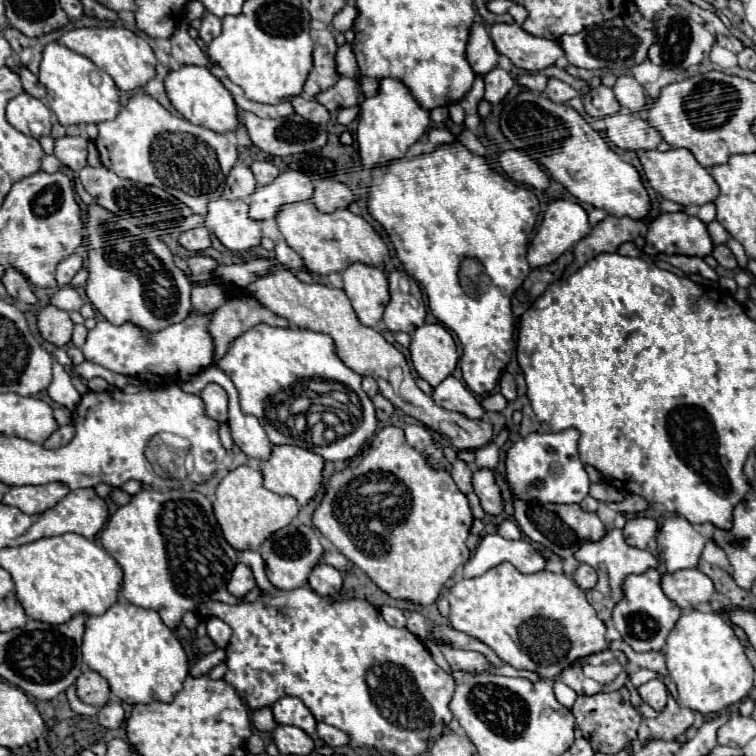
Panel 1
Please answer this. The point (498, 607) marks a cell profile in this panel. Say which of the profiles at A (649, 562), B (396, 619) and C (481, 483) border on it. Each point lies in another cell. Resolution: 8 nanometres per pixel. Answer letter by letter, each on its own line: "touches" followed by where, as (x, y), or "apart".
A: touches (596, 612)
B: apart
C: apart

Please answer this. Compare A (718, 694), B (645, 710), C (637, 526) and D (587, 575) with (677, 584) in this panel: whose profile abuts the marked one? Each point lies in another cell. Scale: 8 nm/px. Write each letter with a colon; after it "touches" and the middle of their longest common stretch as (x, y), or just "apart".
A: touches (691, 609)
B: apart
C: apart
D: apart

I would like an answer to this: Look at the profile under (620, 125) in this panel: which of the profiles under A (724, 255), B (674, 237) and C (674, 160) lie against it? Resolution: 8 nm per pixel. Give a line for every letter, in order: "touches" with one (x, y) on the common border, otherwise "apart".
A: apart
B: apart
C: touches (646, 149)

